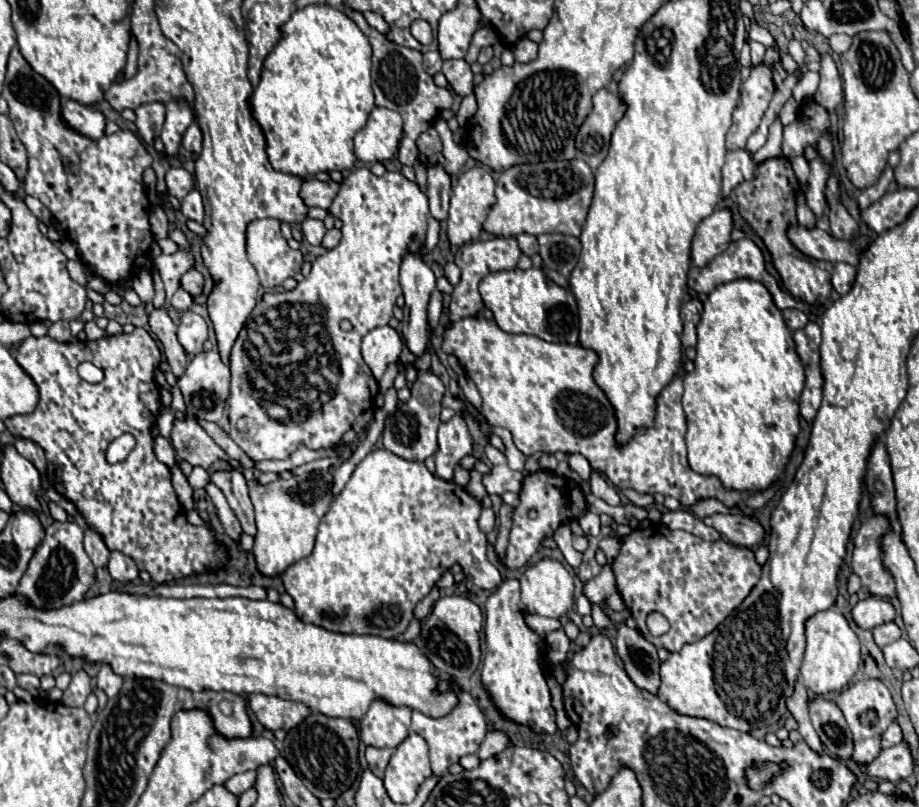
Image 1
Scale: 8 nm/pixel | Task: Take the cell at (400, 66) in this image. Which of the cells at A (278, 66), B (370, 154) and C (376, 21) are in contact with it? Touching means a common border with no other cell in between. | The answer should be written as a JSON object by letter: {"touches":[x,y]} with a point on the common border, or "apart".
{"A":{"touches":[371,51]},"B":{"touches":[401,119]},"C":{"touches":[372,26]}}

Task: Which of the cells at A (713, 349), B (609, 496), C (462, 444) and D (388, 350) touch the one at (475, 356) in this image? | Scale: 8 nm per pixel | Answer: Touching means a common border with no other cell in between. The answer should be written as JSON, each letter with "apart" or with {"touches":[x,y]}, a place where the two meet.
{"A":{"touches":[686,448]},"B":{"touches":[606,479]},"C":"apart","D":"apart"}

